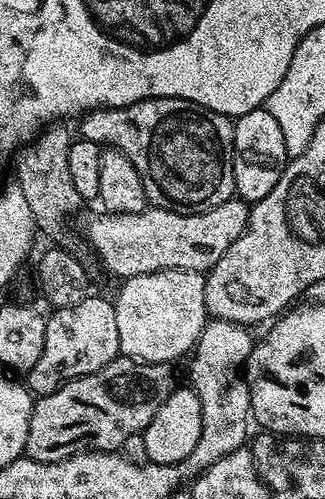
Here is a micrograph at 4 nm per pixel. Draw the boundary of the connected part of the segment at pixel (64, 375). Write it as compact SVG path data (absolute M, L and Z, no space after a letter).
M88 296L72 306L52 309L50 313L46 315L45 344L41 348L41 356L25 374L25 385L35 396L51 394L69 380L89 376L120 357L117 312L110 297Z

